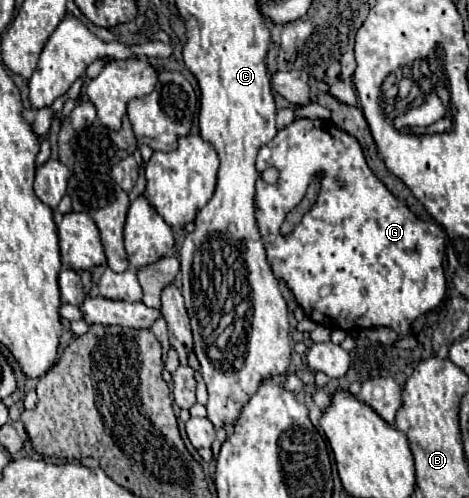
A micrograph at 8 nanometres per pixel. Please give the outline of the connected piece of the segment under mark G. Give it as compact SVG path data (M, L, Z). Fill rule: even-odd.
M293 120L287 128L279 130L271 142L279 144L277 148L275 144L273 148L269 144L259 150L257 170L263 172L267 166L275 166L281 168L281 178L277 186L257 180L257 222L267 246L267 260L273 274L287 282L297 302L313 322L331 330L389 326L399 334L395 342L397 348L417 348L417 338L413 336L411 324L415 318L435 310L441 304L447 288L443 270L443 228L435 222L419 220L403 202L399 202L369 170L357 138L333 126L331 120ZM317 174L321 174L319 208L311 208L291 236L283 238L279 230L285 216L303 200L309 182Z

